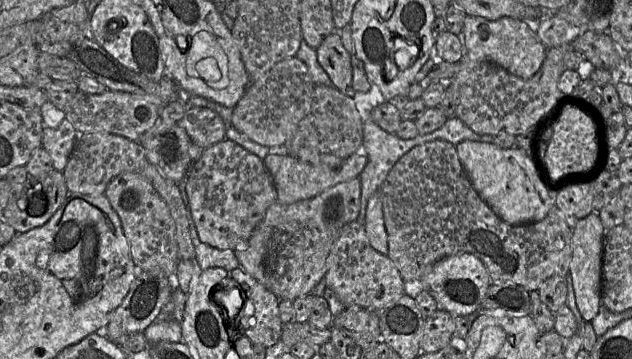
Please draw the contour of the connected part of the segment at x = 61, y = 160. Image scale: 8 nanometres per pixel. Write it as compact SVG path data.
M65 118L56 128L43 129L42 147L51 157L54 170L63 171L79 134Z

